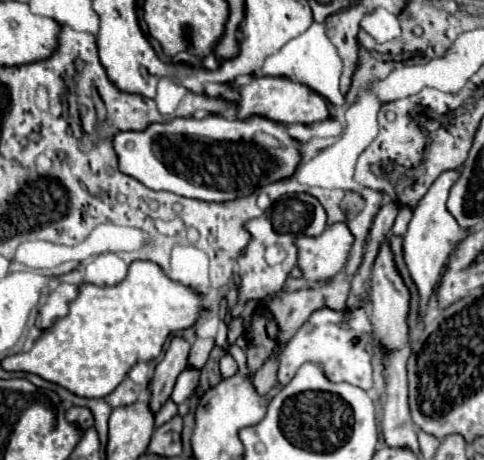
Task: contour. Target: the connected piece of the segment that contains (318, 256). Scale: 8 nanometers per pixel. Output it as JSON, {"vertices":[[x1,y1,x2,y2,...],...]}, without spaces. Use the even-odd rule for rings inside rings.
{"vertices":[[344,223,328,227,320,237,298,237,298,267,306,281,328,281,336,277,348,259,354,237]]}

